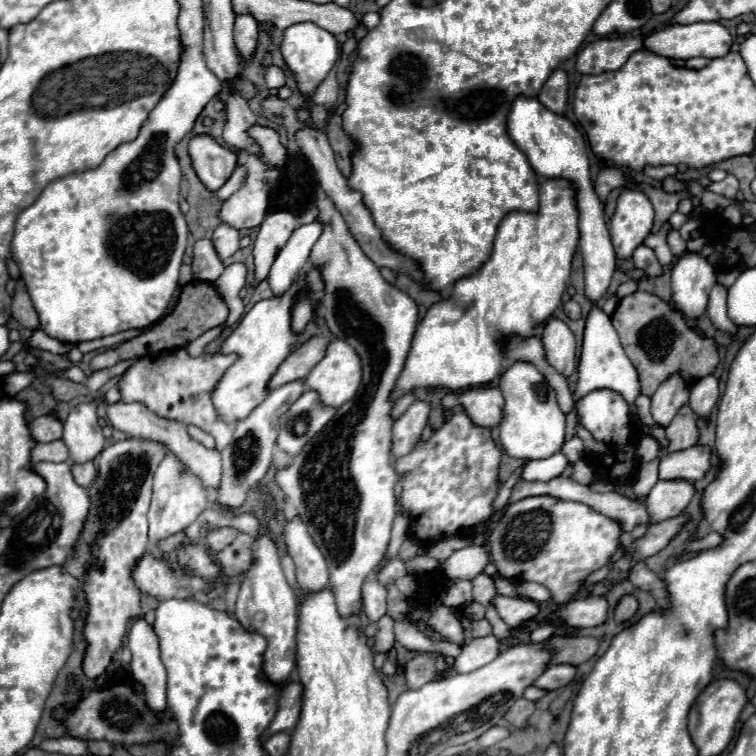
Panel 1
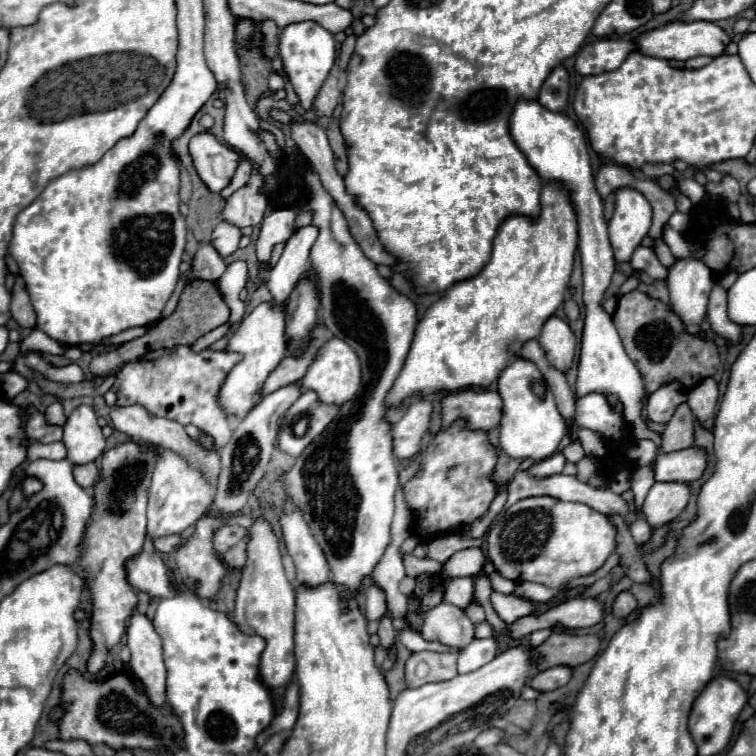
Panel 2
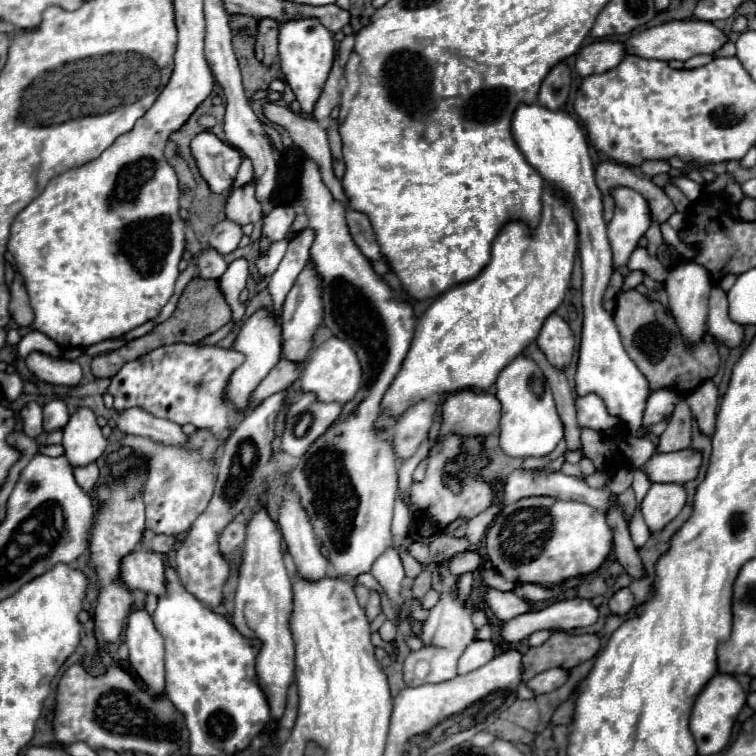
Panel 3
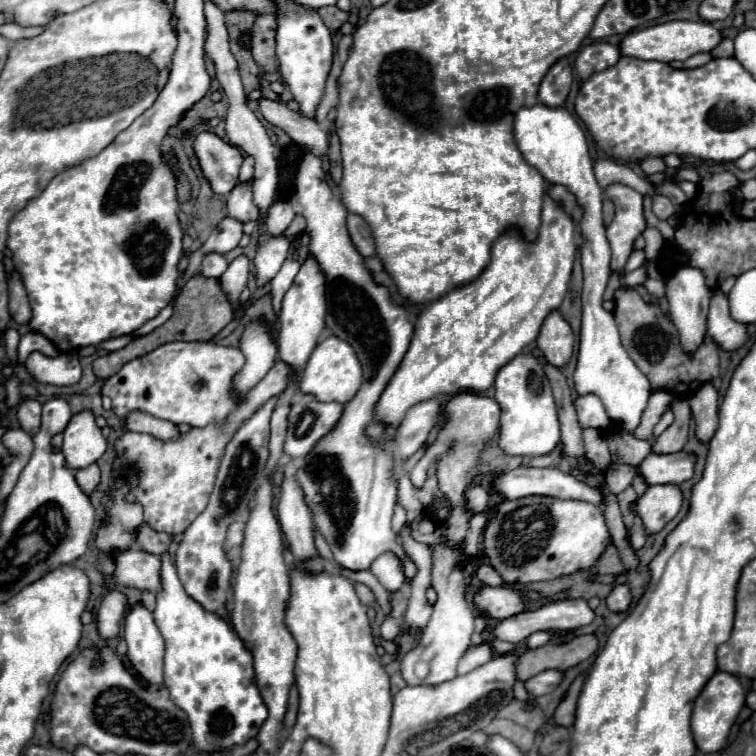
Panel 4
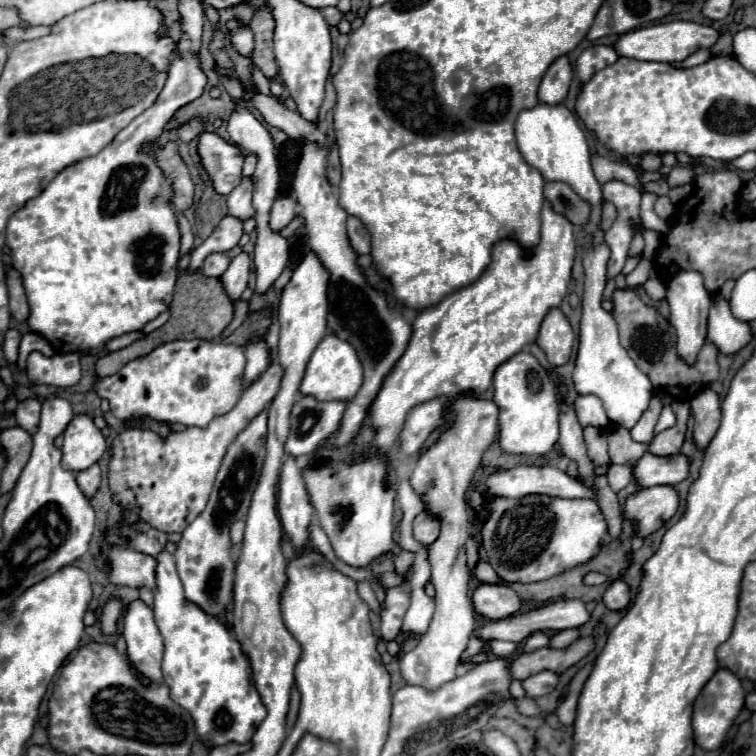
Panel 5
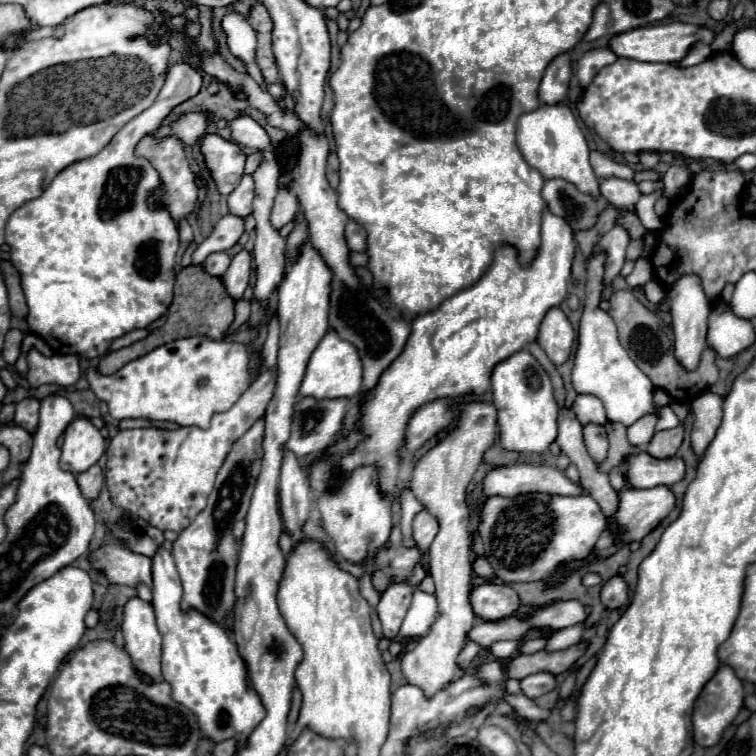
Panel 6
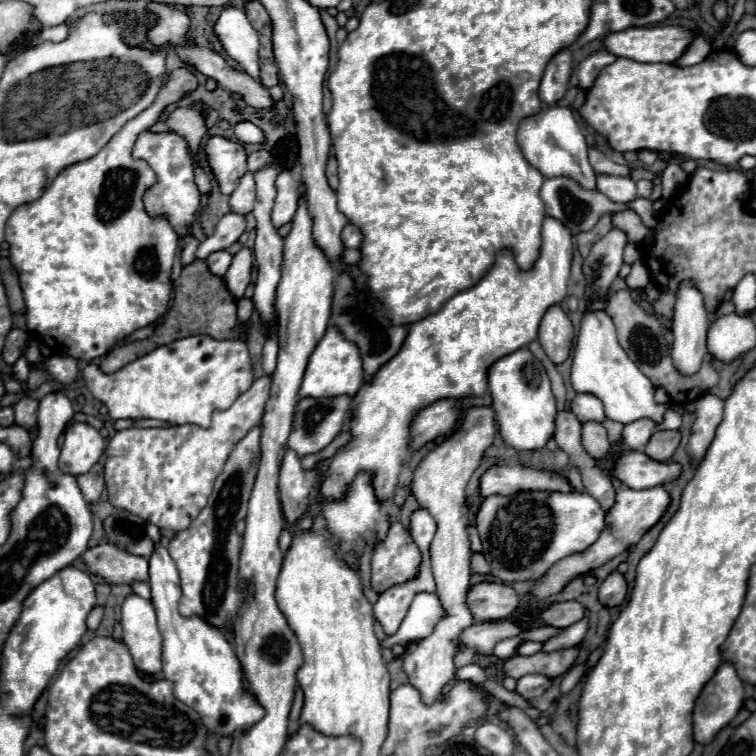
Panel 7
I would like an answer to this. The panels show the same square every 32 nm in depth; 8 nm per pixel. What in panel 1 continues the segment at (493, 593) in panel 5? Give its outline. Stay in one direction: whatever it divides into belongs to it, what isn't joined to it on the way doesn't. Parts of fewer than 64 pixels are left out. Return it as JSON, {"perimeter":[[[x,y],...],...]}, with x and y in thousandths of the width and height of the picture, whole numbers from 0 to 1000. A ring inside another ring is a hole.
{"perimeter":[[[656,786],[653,794],[651,794],[656,810],[661,812],[661,817],[675,828],[675,831],[683,831],[688,828],[693,820],[704,820],[709,817],[712,812],[712,802],[709,796],[698,794],[698,791],[672,791],[672,788],[661,788]]]}

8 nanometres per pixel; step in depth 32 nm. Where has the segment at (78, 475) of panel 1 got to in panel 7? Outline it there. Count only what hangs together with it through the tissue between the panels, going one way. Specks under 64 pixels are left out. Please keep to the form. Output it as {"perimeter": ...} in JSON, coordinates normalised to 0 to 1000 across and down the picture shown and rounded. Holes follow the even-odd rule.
{"perimeter":[[[127,614],[116,627],[103,630],[101,638],[103,638],[103,643],[106,643],[111,659],[114,659],[119,667],[130,664],[135,648],[138,648],[138,627],[135,627],[135,616]]]}

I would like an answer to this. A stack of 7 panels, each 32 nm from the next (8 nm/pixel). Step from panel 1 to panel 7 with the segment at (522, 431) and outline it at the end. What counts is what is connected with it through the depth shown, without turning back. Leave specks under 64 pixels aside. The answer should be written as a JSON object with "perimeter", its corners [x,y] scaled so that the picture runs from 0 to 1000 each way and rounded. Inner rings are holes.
{"perimeter":[[[685,460],[646,487],[646,513],[664,582],[683,595],[720,593],[733,571],[735,532],[717,479],[706,474],[698,460]]]}

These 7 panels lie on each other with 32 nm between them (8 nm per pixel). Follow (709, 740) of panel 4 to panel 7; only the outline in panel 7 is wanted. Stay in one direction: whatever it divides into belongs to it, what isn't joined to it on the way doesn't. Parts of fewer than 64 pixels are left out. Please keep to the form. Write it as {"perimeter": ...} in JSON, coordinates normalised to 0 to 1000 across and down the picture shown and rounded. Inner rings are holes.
{"perimeter":[[[955,876],[944,897],[931,907],[918,937],[918,979],[926,984],[942,976],[974,947],[984,926],[984,907],[968,876]]]}

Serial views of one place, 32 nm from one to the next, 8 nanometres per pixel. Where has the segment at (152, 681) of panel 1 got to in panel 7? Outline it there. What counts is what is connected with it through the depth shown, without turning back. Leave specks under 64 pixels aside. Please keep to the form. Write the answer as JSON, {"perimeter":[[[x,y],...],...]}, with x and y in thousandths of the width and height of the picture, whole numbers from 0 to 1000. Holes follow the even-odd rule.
{"perimeter":[[[169,786],[161,796],[161,831],[164,831],[164,852],[169,854],[177,878],[185,889],[196,889],[201,894],[209,894],[214,886],[214,841],[206,828],[206,810],[201,802],[201,794],[190,794],[183,786]]]}

